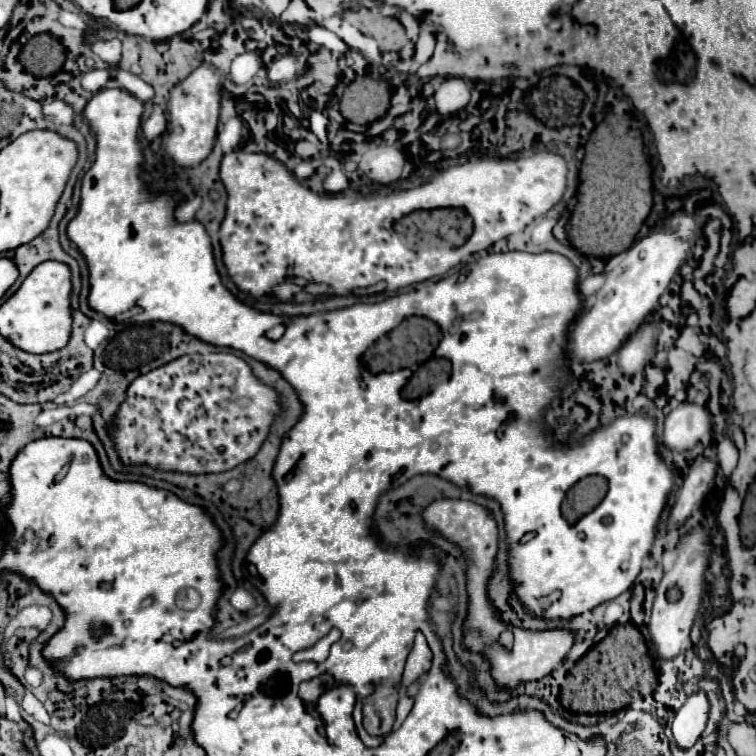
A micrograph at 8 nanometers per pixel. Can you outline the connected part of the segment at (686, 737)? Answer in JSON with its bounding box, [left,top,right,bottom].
[672,690,710,748]

